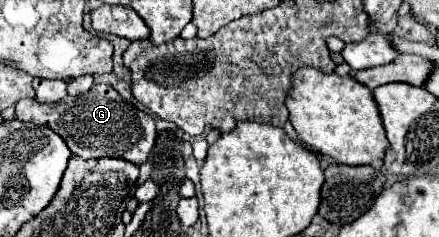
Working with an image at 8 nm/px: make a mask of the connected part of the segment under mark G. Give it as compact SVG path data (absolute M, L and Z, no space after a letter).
M94 84L90 92L82 96L66 96L66 102L40 104L38 100L20 100L16 106L16 118L30 124L52 128L64 138L70 152L82 158L122 158L136 166L144 164L156 138L156 126L150 114L138 110L126 102L110 84Z

